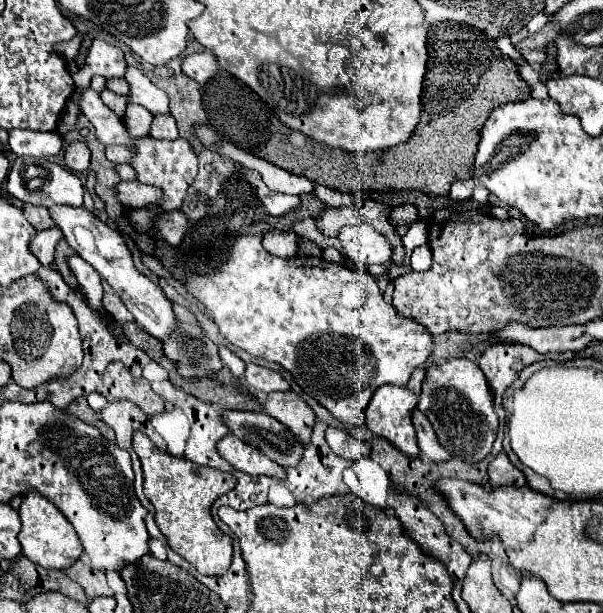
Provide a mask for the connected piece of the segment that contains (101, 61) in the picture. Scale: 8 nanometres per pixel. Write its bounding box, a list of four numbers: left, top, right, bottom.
[74,40,128,86]

